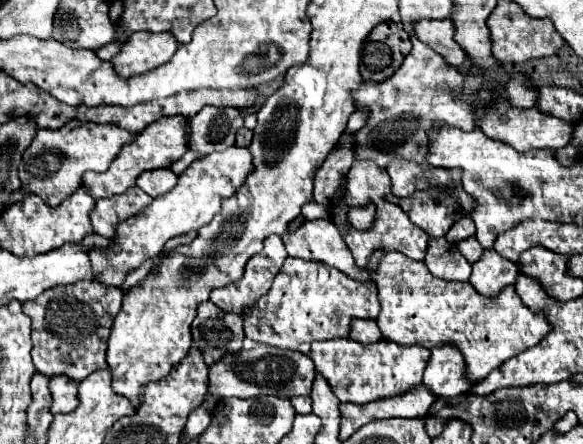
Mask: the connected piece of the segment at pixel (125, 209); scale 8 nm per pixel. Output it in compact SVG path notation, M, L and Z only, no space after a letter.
M135 187L129 189L127 193L99 199L95 209L91 211L91 225L97 235L103 237L115 237L115 227L123 223L125 219L137 215L143 207L151 203L151 197L143 193L143 189Z

